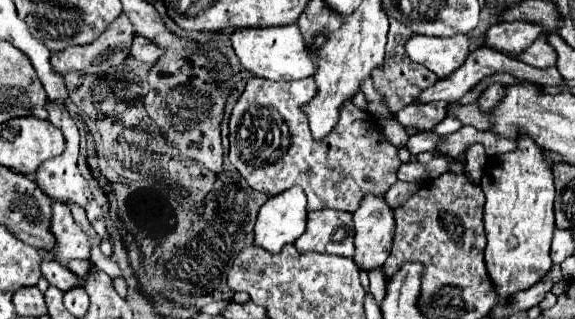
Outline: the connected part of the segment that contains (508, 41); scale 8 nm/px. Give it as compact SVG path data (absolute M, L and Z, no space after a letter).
M503 22L503 24L493 24L485 32L485 46L505 50L511 54L519 54L525 48L529 48L535 38L543 32L541 22Z

